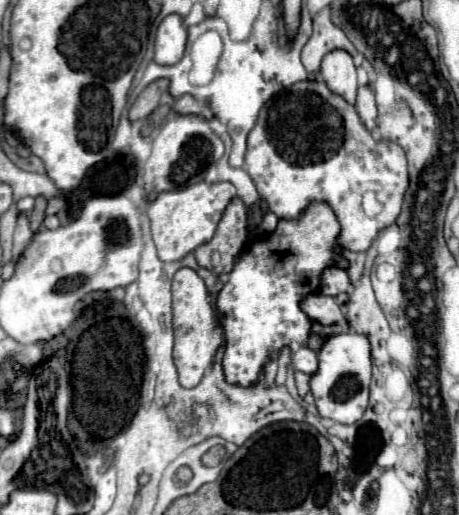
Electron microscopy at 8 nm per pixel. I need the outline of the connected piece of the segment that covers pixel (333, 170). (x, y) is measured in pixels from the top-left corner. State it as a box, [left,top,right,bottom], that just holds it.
[246,80,408,252]

